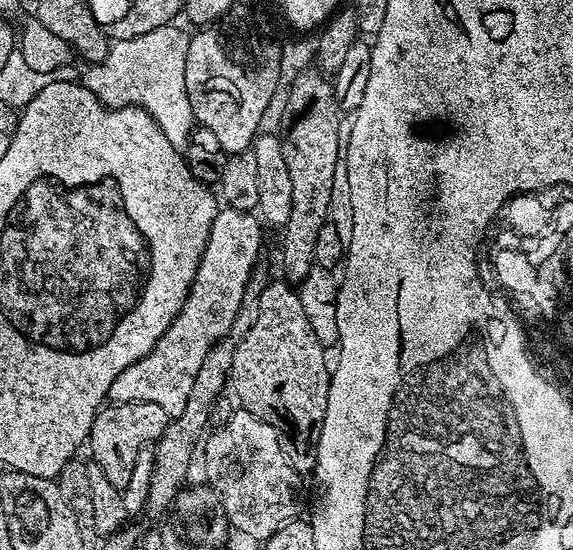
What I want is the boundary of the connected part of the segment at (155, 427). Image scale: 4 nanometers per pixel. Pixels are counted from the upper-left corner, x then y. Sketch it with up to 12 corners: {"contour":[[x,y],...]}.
{"contour":[[151,402],[102,407],[92,463],[123,490],[171,421]]}

